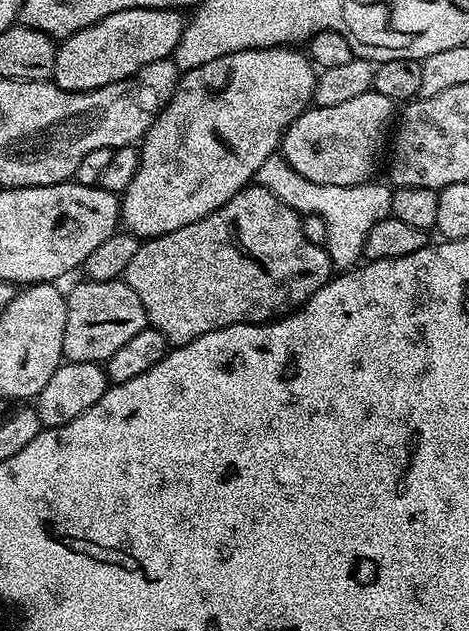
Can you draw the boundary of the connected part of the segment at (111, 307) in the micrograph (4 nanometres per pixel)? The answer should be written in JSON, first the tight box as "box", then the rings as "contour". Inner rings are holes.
{"box":[63,278,148,364],"contour":[[[122,278],[109,282],[84,279],[82,283],[66,293],[63,354],[70,362],[103,364],[113,358],[113,354],[117,354],[129,338],[141,334],[141,330],[148,327],[145,306],[141,306],[141,298],[133,294],[127,281]]]}

